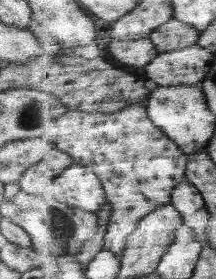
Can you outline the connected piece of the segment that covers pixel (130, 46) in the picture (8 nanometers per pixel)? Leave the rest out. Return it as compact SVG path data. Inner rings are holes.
M112 38L109 51L121 62L135 68L146 69L153 60L160 56L158 45L151 38L131 41Z

